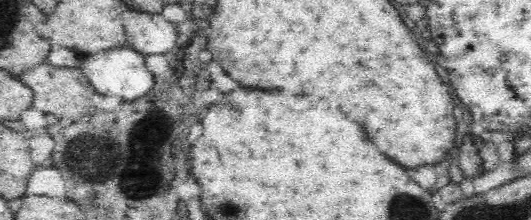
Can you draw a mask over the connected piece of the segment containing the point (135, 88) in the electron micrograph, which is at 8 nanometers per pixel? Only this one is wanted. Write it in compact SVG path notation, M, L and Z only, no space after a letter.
M114 47L110 50L101 50L96 54L84 54L80 70L90 80L98 94L108 97L120 96L124 100L132 101L140 96L146 96L155 86L156 76L148 70L145 55L136 52L133 48Z

